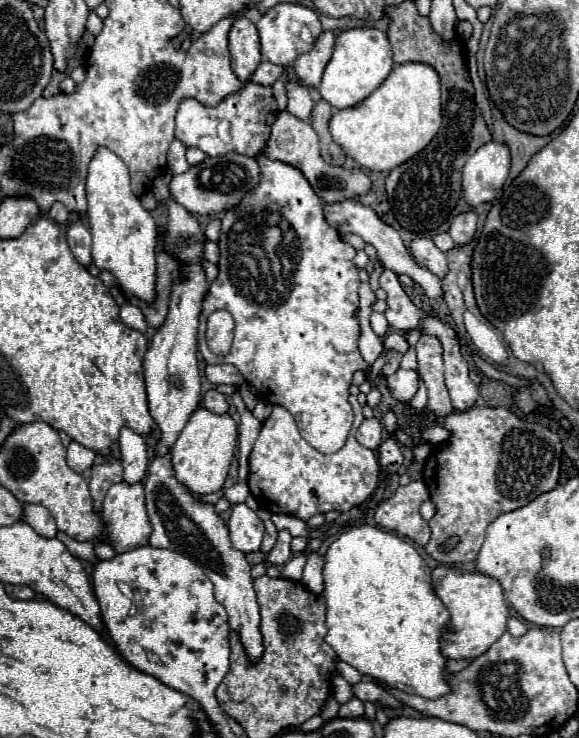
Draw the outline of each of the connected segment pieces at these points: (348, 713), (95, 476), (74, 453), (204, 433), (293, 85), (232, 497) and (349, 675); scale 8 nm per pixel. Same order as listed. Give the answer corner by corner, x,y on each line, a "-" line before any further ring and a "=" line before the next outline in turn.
352,699
340,705
338,717
364,717
364,703
360,699
=
108,459
102,465
92,467
92,479
90,479
90,493
94,499
96,511
102,507
102,499
110,485
116,481
122,481
122,463
118,459
=
72,441
68,445
68,467
74,469
74,471
78,471
78,473
90,469
92,463
94,463
94,457
96,457
94,451
88,451
86,447
82,447
76,441
=
204,407
196,409
172,447
172,465
176,471
176,479
196,495
220,491
226,481
236,443
238,443
236,423
228,413
218,415
=
288,81
286,83
286,95
288,95
288,107
286,111
292,113
298,119
310,119
314,101
310,97
310,87
306,87
300,81
=
237,483
224,491
224,497
230,503
244,503
248,495
250,495
250,489
246,483
=
338,663
338,665
340,665
340,675
342,675
350,685
356,685
356,683
362,681
362,675
360,675
354,667
350,667
348,663

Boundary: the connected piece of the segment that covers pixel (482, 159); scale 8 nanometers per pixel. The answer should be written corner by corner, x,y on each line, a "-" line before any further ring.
496,139
484,143
462,169
464,199
470,207
492,201
502,189
510,171
510,149

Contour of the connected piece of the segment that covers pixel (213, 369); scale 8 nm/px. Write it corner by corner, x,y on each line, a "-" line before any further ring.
206,365
206,377
214,385
226,383
226,385
238,387
244,383
244,377
240,375
240,371
234,365

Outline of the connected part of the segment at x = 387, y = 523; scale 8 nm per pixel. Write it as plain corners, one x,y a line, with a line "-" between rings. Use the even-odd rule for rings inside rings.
412,481
406,487
398,487
396,493
380,501
374,511
374,521
398,535
412,539
418,545
426,545
430,539
430,527
420,517
420,505
428,501
428,489
422,481

